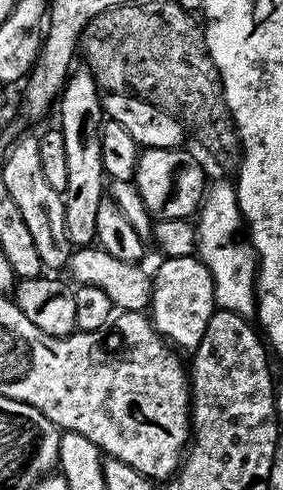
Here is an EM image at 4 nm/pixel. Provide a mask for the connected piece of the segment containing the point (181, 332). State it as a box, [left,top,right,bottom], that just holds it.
[150,255,217,349]

